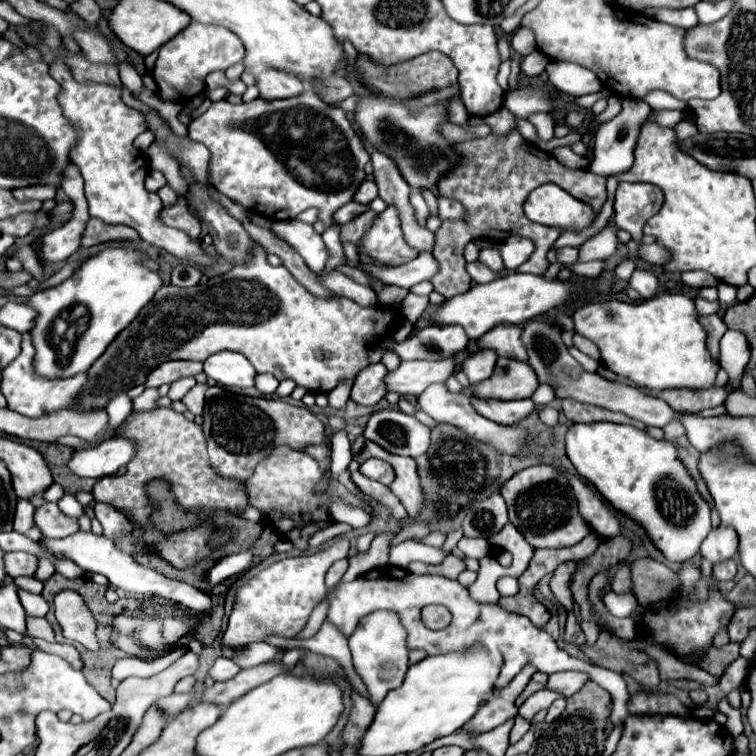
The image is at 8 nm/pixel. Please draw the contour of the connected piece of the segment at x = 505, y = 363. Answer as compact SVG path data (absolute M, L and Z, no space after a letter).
M500 357L492 377L470 387L470 395L478 399L528 399L538 387L536 373L528 363Z

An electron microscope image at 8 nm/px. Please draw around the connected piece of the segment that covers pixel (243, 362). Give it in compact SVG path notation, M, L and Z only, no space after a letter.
M234 351L210 355L204 361L204 373L224 387L252 387L256 375L252 363L242 353Z

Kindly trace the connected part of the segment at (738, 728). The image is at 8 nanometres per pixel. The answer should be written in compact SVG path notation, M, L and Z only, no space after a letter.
M726 697L722 698L718 704L718 710L727 716L727 721L724 728L733 737L743 733L744 725L742 721L742 714L739 709L733 708Z

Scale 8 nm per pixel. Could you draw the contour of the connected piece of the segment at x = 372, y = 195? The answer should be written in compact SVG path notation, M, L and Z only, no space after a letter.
M366 179L366 181L360 185L360 189L356 191L356 195L354 195L354 201L368 205L368 203L370 203L372 199L376 199L376 197L378 197L378 187L376 187L376 183Z

